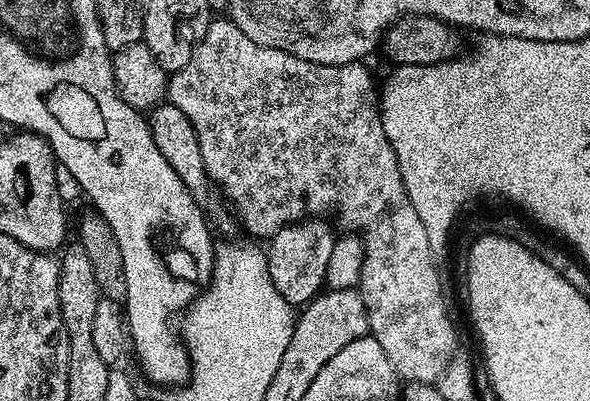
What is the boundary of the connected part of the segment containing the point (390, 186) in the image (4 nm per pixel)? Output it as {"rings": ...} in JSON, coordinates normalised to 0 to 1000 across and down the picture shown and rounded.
{"rings":[[[363,45],[358,47],[346,95],[339,95],[339,105],[329,112],[329,132],[325,145],[319,145],[319,165],[286,192],[285,249],[298,264],[298,274],[307,274],[317,289],[319,304],[325,304],[325,324],[332,324],[332,354],[339,354],[339,384],[346,384],[346,424],[356,436],[358,459],[380,491],[381,506],[393,514],[395,536],[407,551],[408,566],[412,559],[427,586],[456,594],[481,564],[503,559],[507,549],[546,544],[559,534],[553,529],[568,529],[573,536],[575,571],[580,566],[588,581],[612,589],[620,641],[610,673],[605,726],[614,731],[614,751],[624,783],[625,835],[641,855],[644,873],[651,873],[658,903],[664,903],[676,943],[697,958],[736,958],[747,950],[756,915],[768,900],[776,838],[769,830],[769,808],[763,800],[761,783],[756,781],[756,738],[749,731],[749,698],[742,691],[741,663],[736,661],[739,623],[725,603],[725,574],[719,574],[719,554],[712,554],[692,494],[685,444],[678,444],[671,374],[664,374],[658,334],[651,334],[644,259],[637,247],[637,209],[634,219],[634,200],[620,165],[614,155],[569,165],[515,155],[515,145],[502,145],[502,135],[488,135],[461,115],[441,115],[441,105],[427,105],[427,95],[420,95],[420,85],[414,85],[414,75],[407,75],[407,65],[400,65],[388,45]]]}

